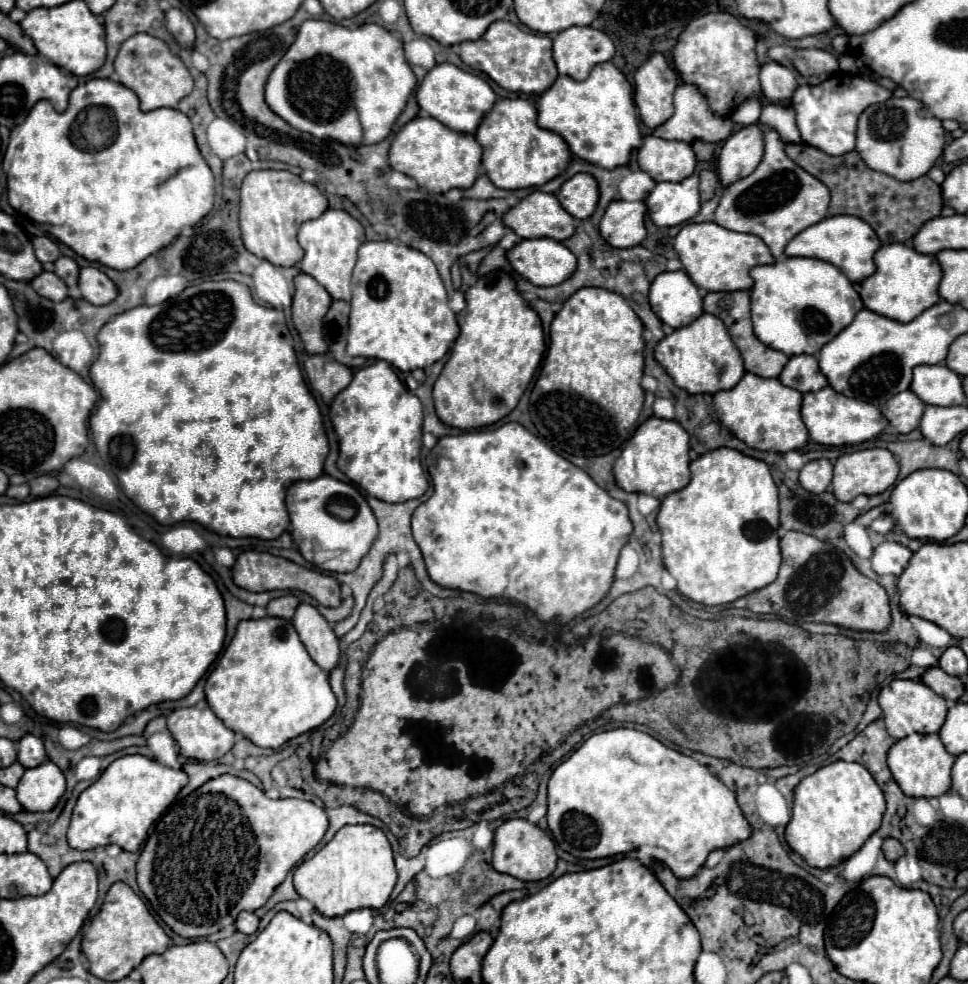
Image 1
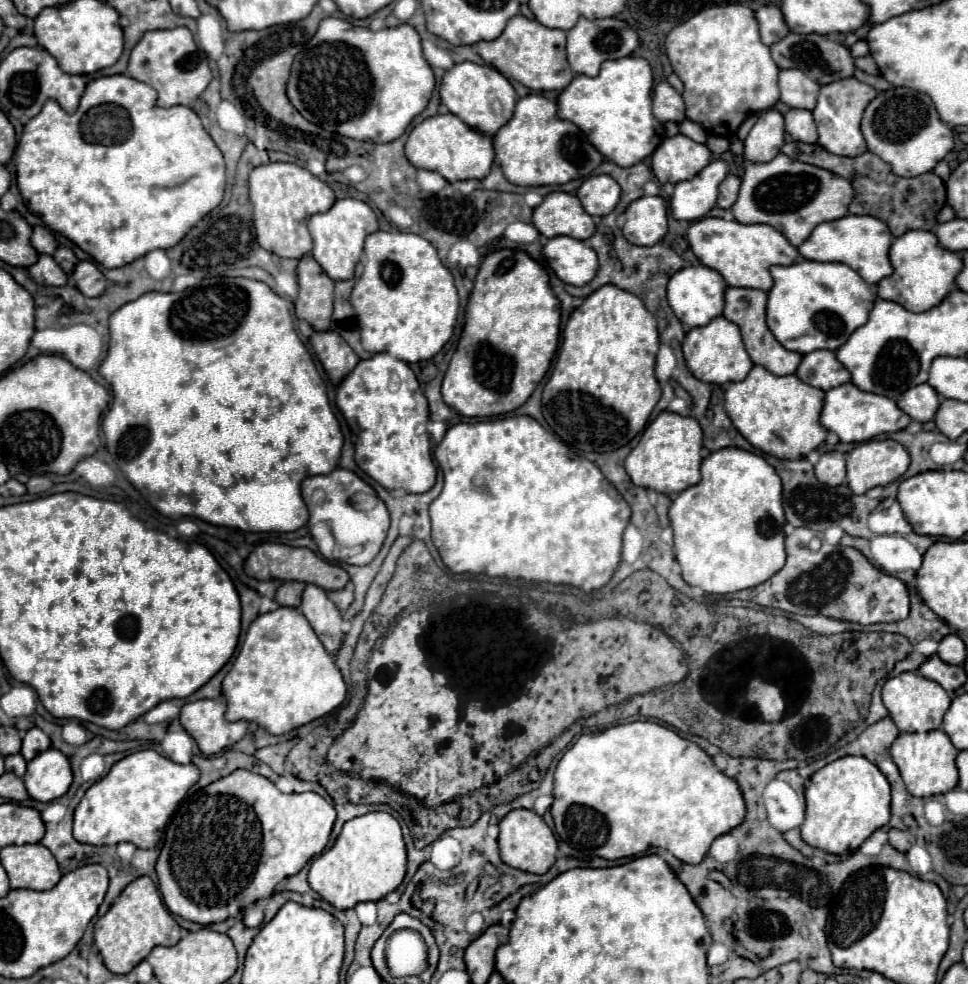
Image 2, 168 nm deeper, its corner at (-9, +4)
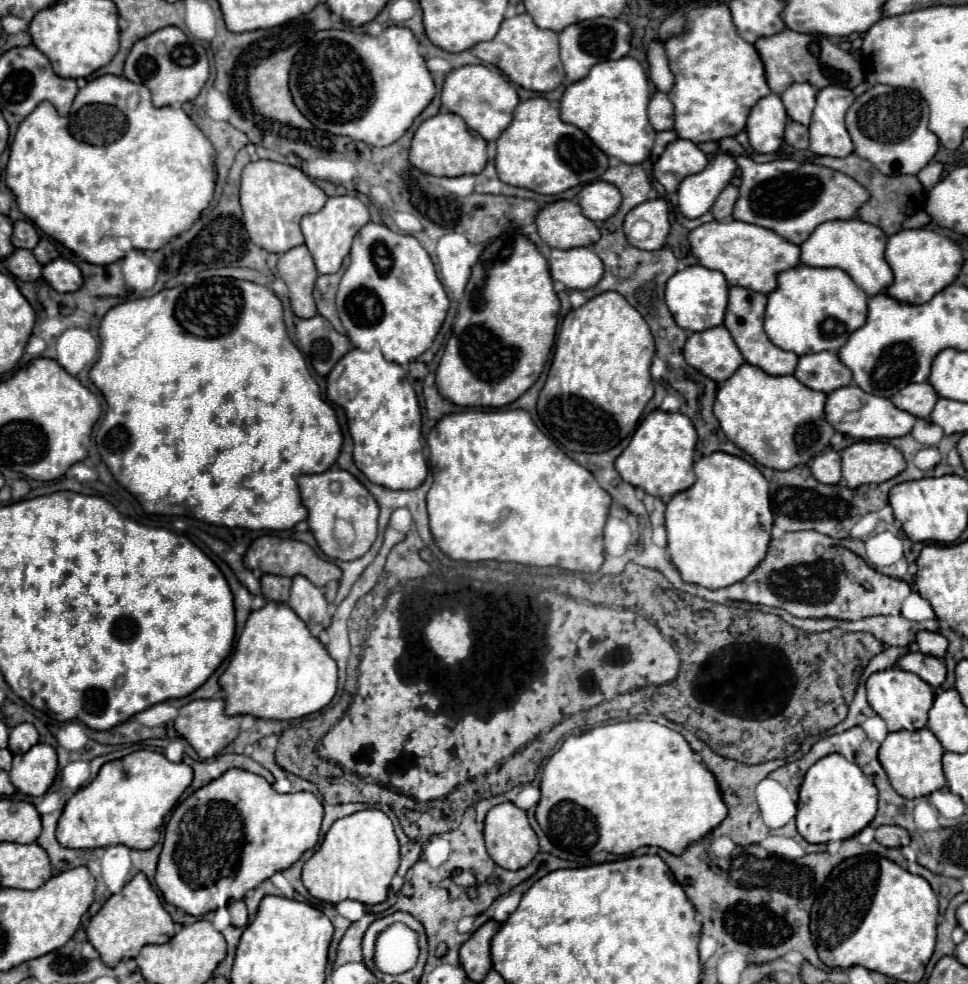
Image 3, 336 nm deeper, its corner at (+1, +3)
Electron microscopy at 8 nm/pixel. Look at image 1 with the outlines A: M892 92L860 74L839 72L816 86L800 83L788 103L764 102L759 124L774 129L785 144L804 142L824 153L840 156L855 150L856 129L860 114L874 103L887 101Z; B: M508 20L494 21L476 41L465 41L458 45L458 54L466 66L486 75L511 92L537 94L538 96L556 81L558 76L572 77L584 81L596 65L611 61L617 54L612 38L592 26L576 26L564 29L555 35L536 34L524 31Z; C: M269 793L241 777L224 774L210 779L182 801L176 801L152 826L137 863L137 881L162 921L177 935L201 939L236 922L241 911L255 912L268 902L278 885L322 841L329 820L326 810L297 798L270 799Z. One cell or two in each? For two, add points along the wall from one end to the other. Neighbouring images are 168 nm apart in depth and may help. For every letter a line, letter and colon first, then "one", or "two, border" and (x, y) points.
A: two, border (788, 102), (793, 109), (795, 123), (802, 141)
B: two, border (552, 35), (552, 58), (559, 75)
C: one

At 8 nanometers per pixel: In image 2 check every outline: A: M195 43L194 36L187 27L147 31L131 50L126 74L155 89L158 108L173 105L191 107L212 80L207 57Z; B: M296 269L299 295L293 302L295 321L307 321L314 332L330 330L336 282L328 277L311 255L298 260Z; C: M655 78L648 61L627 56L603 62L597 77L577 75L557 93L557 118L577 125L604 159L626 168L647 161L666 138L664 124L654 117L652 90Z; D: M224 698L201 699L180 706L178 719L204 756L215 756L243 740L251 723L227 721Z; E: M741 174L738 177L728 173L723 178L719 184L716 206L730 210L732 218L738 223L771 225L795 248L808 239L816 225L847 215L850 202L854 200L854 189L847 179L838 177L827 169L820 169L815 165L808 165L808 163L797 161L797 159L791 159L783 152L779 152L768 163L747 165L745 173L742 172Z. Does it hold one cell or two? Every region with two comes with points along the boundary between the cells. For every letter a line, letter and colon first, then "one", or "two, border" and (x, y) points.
A: one
B: one
C: one
D: one
E: two, border (740, 177), (737, 194), (730, 209)

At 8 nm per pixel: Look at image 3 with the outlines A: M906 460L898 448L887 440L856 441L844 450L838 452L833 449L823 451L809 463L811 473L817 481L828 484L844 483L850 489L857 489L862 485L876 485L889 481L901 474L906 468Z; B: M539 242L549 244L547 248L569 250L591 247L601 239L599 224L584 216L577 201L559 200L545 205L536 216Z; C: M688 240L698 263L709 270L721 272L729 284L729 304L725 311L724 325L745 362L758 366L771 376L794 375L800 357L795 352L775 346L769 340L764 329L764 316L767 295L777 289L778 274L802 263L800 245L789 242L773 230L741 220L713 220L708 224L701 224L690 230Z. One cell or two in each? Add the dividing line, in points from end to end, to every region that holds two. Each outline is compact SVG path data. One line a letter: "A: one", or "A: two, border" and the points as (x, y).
A: two, border (840, 452), (841, 467), (842, 482)
B: one
C: two, border (730, 287), (739, 285), (766, 295)

